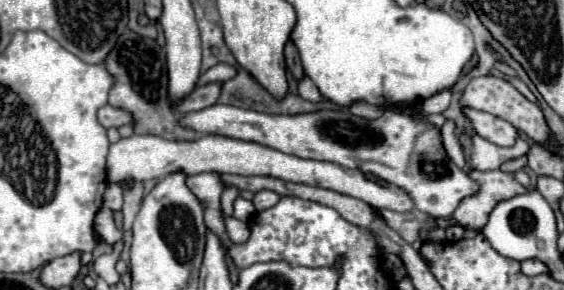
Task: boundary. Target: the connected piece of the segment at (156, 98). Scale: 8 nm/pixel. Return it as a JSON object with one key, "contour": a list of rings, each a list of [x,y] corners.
{"contour":[[[133,32],[119,36],[117,46],[105,60],[107,70],[115,76],[115,86],[109,92],[109,104],[133,114],[135,134],[155,134],[167,140],[197,140],[197,132],[179,122],[167,100],[167,66],[165,50],[153,38],[145,38]]]}

